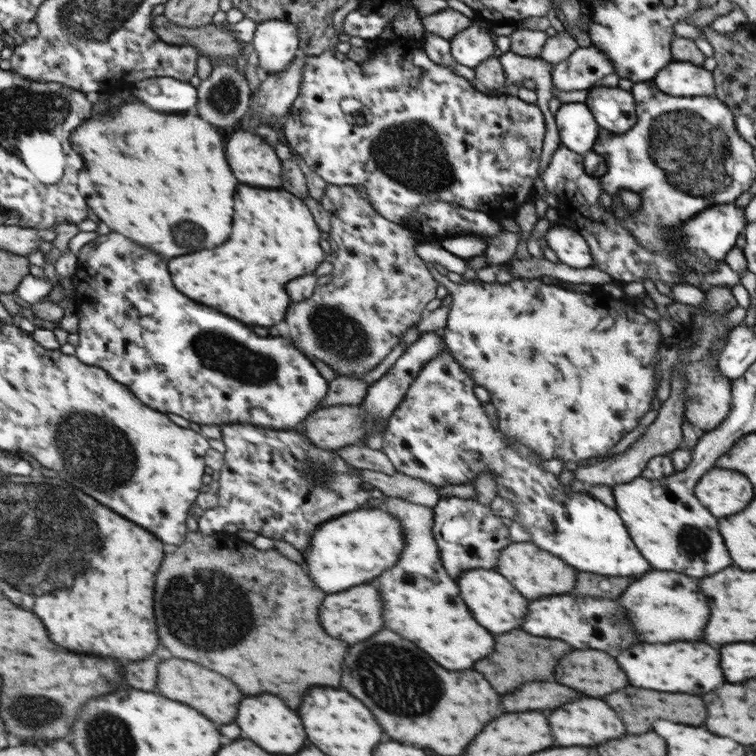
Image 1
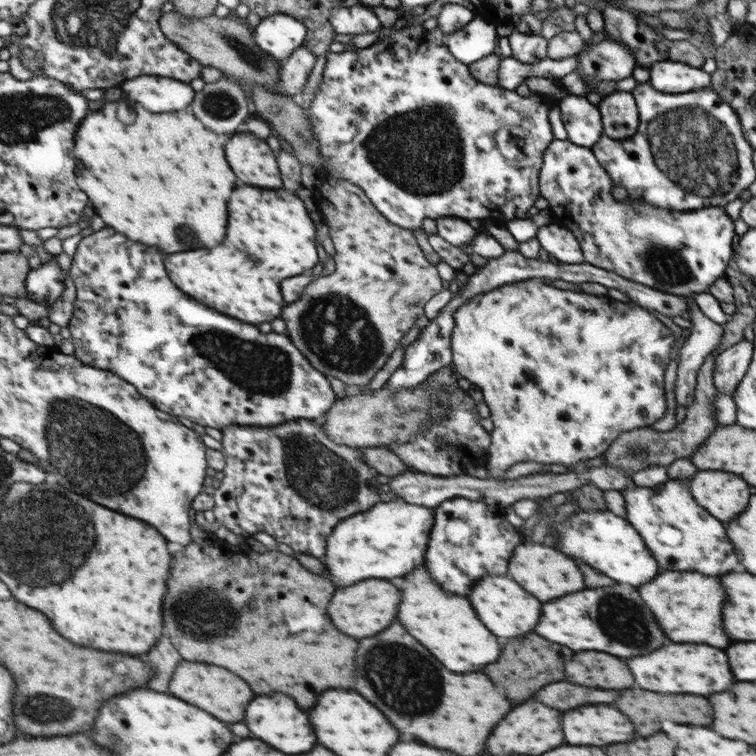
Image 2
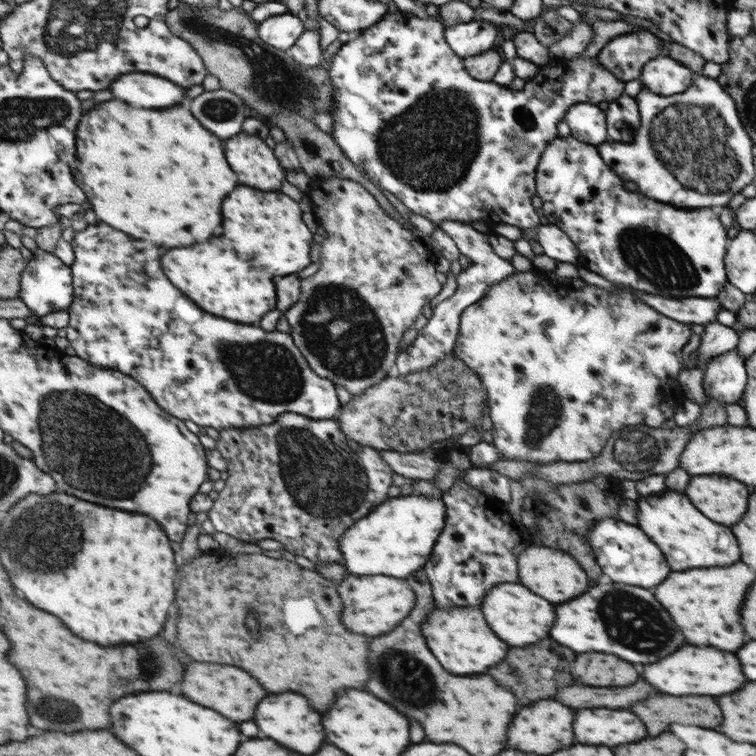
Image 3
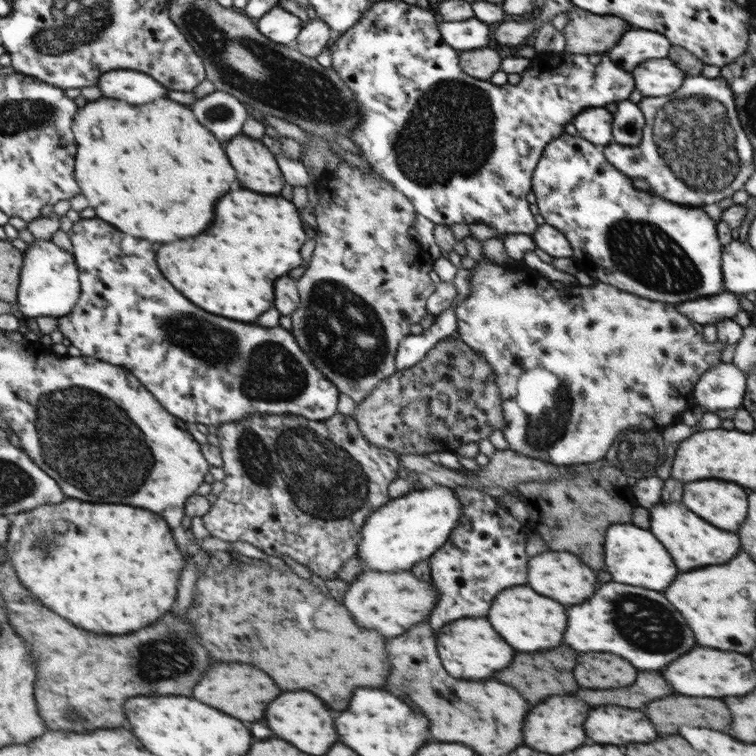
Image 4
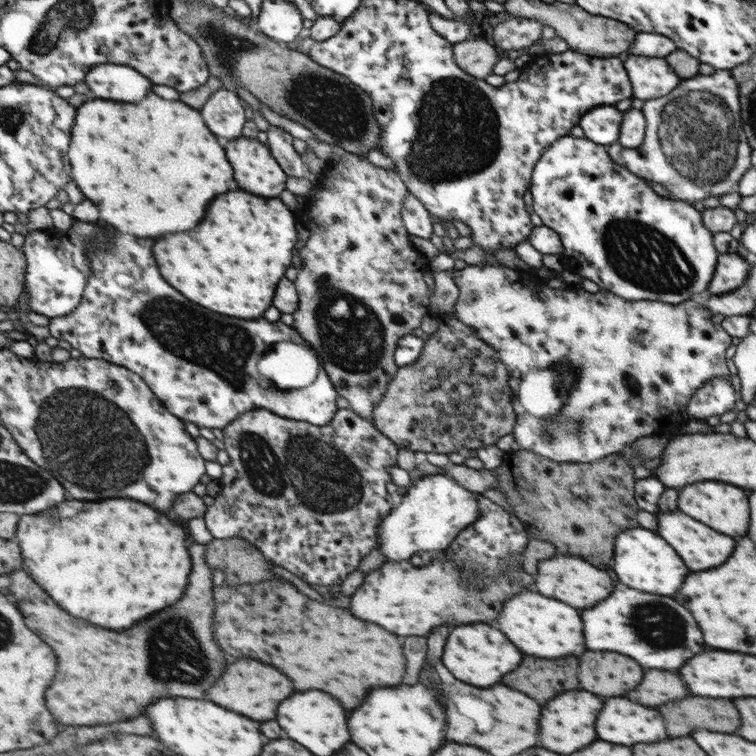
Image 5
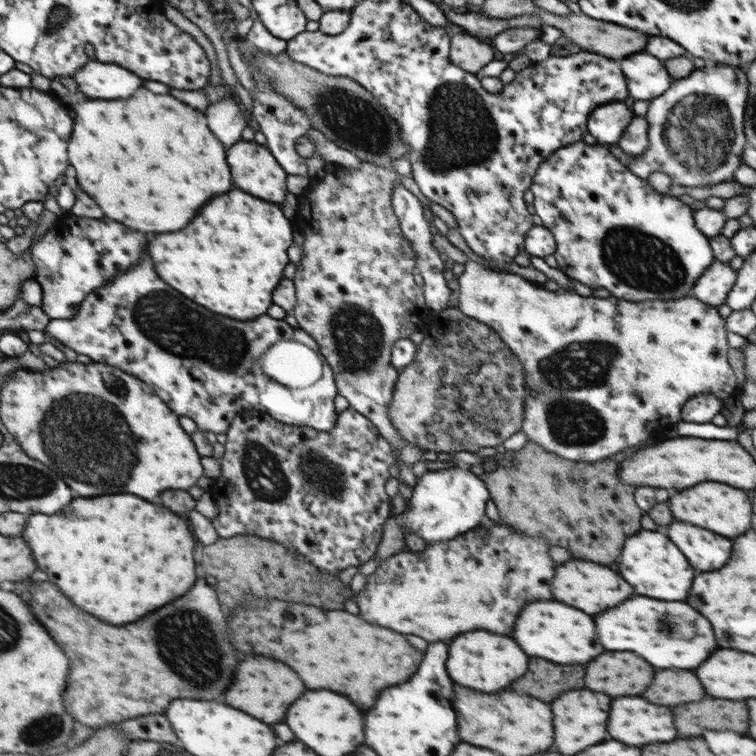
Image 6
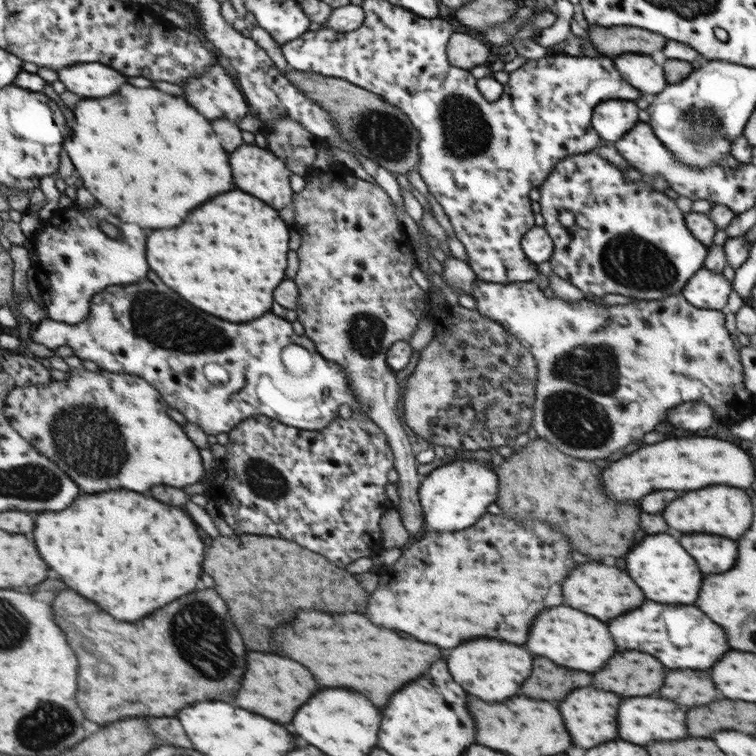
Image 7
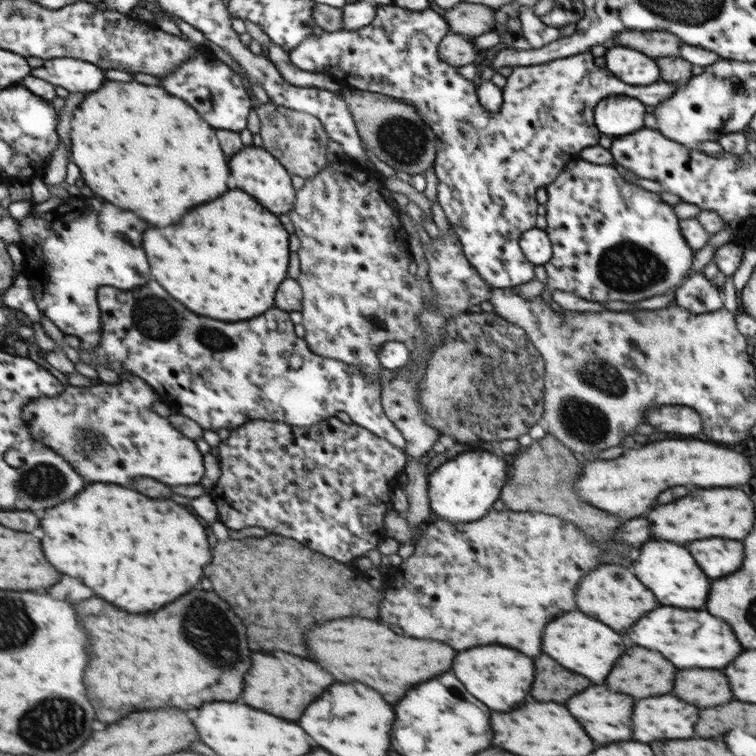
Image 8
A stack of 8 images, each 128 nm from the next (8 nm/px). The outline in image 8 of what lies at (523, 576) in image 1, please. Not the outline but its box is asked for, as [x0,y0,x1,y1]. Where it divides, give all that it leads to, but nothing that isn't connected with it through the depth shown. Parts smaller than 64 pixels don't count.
[577,562,657,634]

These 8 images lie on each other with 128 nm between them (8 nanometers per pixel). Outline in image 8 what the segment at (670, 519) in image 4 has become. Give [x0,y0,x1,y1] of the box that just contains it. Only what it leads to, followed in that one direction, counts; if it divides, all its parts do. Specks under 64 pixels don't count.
[689,538,743,578]

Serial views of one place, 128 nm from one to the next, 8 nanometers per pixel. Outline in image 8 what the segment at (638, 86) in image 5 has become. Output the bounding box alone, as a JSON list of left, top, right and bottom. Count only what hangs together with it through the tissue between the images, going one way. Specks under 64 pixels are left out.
[605,46,659,86]

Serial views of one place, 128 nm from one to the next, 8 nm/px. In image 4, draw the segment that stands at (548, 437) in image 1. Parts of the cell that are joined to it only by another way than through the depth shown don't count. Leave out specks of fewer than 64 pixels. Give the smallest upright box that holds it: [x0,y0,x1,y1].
[455,262,727,465]

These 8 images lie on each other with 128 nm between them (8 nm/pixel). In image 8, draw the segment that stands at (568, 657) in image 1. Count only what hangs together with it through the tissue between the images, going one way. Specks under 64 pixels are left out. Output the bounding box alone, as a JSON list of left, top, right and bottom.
[605,646,675,698]

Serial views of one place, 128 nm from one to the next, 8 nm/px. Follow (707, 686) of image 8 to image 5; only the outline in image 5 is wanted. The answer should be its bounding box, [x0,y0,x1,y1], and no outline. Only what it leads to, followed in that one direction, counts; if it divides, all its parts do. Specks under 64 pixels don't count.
[623,670,687,706]

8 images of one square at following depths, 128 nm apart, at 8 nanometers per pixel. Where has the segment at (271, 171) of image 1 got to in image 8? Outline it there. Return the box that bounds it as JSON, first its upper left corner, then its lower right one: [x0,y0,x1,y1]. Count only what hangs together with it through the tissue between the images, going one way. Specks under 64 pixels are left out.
[229,145,295,214]

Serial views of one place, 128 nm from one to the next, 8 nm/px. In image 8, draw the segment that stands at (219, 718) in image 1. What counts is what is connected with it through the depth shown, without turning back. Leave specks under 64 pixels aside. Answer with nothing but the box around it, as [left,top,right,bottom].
[243,651,333,720]

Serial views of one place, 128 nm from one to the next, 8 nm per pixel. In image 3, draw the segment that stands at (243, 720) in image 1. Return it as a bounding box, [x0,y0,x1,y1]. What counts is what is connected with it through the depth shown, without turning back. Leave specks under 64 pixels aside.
[253,692,323,754]

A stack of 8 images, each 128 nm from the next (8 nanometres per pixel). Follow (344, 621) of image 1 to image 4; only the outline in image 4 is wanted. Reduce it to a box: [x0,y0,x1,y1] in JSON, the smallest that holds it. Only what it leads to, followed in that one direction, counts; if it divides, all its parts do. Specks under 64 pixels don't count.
[343,570,437,638]

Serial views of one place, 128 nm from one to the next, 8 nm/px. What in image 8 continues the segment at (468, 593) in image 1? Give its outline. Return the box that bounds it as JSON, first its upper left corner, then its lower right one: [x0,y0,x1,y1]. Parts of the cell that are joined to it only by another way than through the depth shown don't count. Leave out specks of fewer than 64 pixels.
[541,612,623,682]

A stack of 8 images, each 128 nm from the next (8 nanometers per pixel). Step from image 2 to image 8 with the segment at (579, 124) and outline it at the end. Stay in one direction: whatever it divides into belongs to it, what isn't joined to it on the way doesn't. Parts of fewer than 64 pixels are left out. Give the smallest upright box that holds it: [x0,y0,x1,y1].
[595,98,645,139]

